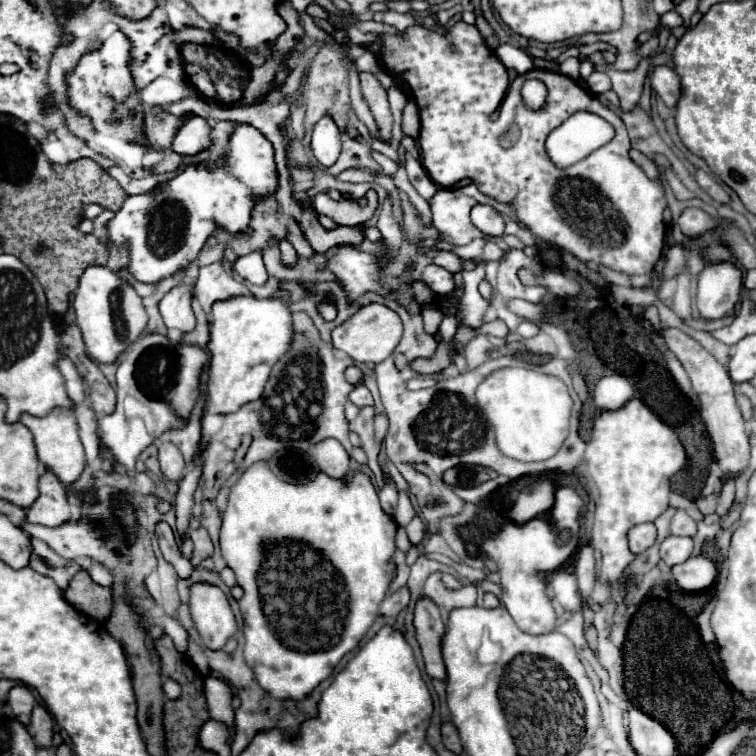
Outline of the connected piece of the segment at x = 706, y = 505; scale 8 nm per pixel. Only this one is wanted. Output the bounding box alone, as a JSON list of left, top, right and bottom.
[696,493,718,515]

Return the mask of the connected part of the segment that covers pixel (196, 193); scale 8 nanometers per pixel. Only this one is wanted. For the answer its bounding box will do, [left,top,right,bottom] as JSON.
[108,125,276,281]

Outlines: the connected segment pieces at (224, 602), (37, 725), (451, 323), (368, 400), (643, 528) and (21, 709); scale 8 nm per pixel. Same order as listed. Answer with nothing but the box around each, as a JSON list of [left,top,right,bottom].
[[190,583,236,651],[30,705,54,747],[440,315,456,339],[348,383,374,407],[628,523,656,553],[8,685,35,715]]

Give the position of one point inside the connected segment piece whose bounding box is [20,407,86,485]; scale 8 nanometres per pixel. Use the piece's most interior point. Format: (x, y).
(56, 436)

